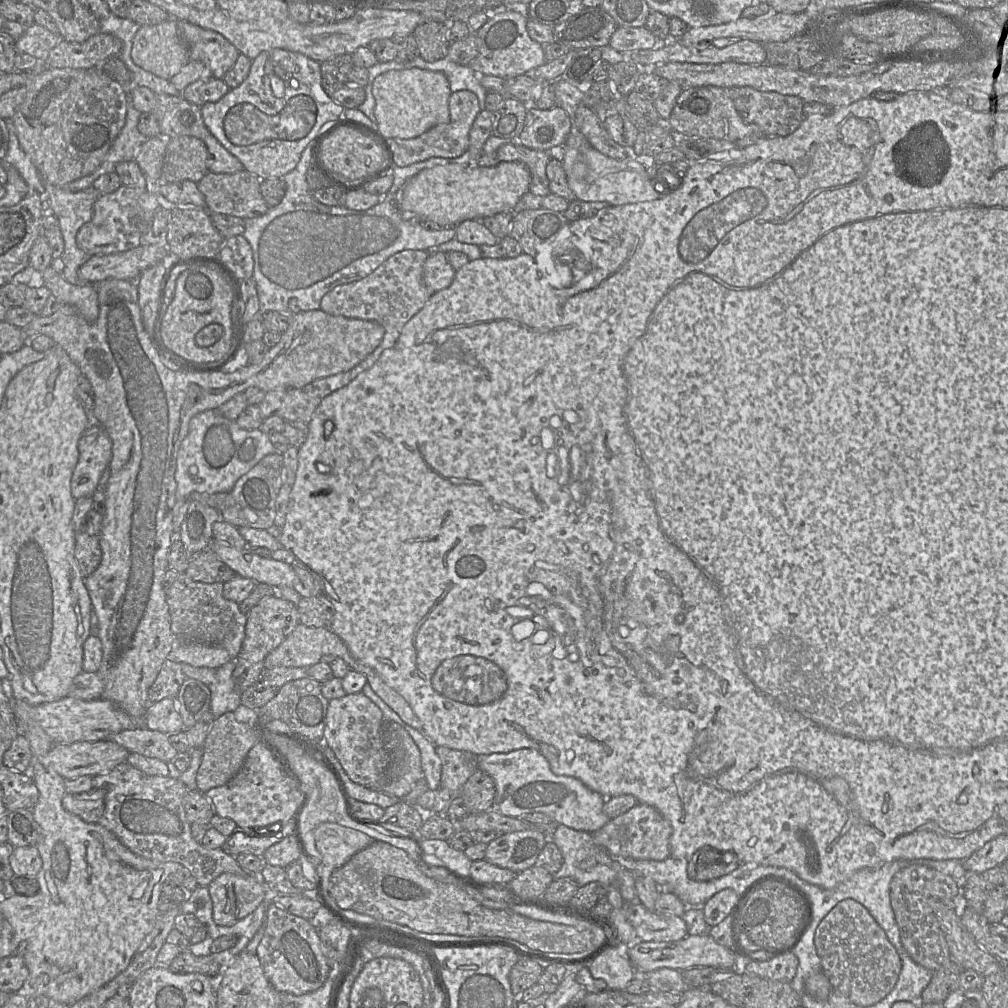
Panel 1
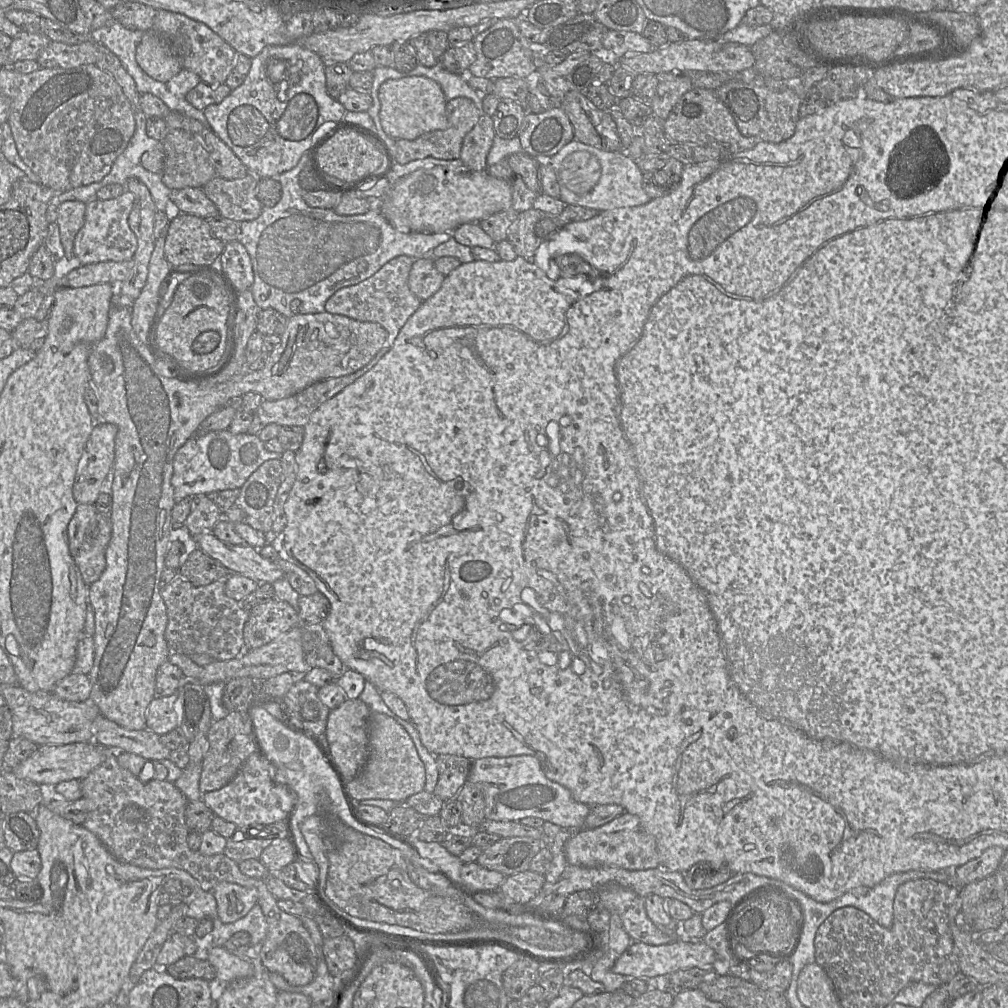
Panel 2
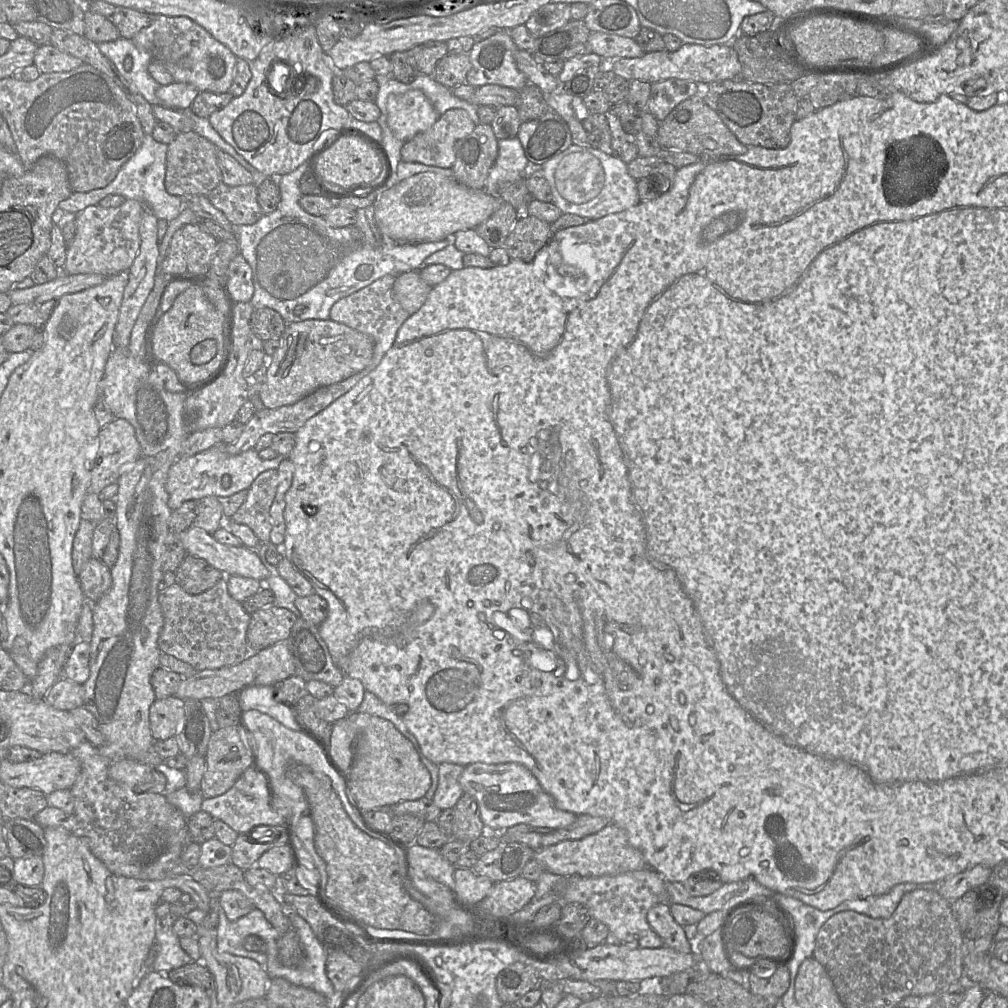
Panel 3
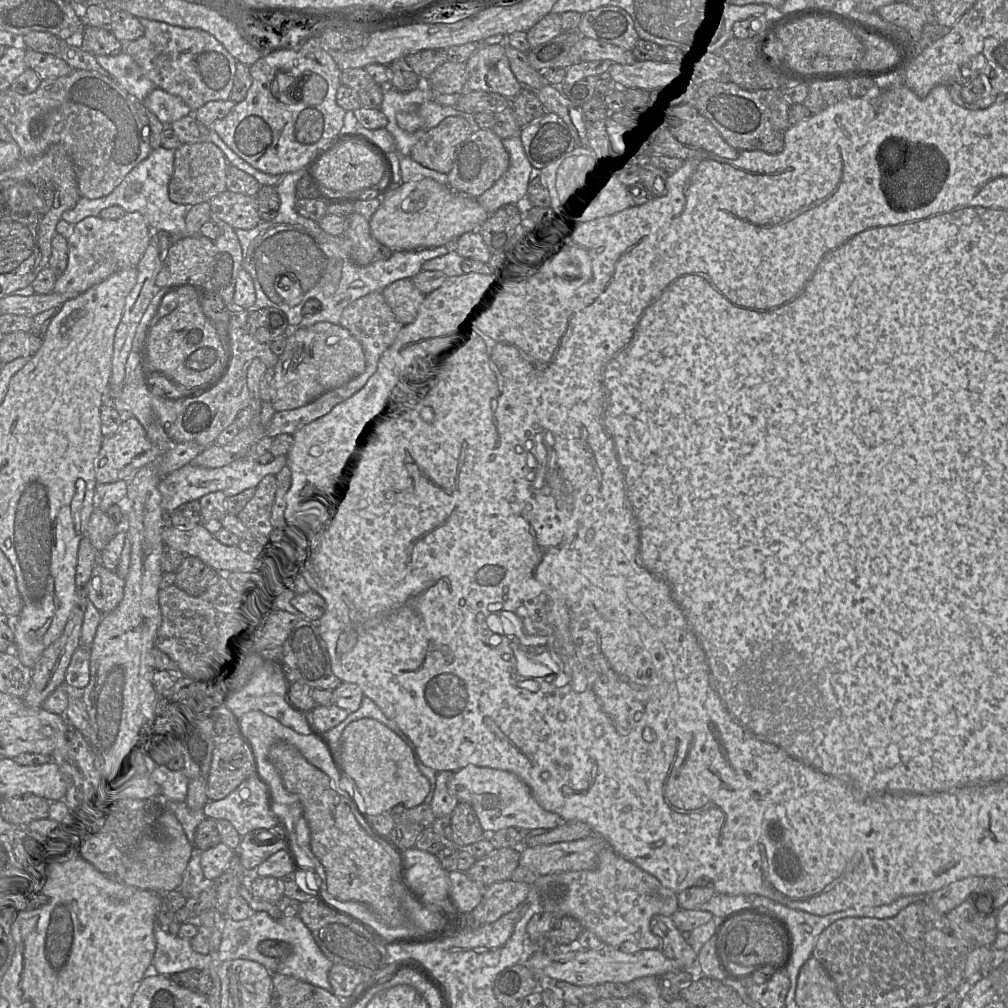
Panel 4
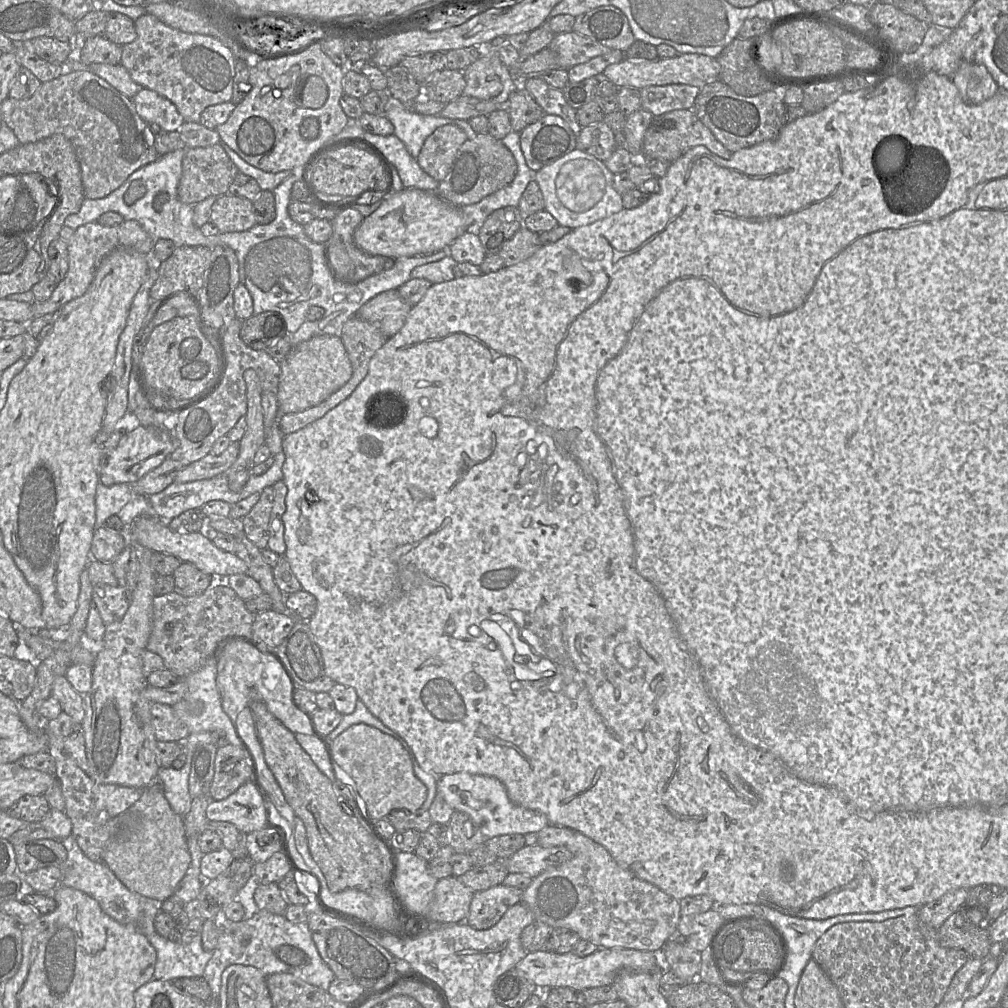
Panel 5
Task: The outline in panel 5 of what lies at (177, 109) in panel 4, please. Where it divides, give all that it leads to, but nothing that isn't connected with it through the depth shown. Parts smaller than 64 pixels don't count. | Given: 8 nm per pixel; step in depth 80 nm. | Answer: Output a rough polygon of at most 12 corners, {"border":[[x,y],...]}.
{"border":[[143,88],[132,101],[149,126],[178,131],[184,119],[176,106]]}

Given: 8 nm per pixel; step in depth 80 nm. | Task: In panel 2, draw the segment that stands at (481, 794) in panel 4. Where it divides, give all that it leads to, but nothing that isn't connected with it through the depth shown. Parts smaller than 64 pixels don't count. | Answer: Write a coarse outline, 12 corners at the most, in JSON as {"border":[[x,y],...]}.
{"border":[[531,755],[471,760],[485,817],[578,831],[591,809]]}

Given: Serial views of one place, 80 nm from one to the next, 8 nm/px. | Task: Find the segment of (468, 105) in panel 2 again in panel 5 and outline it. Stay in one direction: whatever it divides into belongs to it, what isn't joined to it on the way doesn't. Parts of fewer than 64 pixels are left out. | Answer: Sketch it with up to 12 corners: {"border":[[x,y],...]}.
{"border":[[442,125],[425,139],[416,160],[441,182],[467,139]]}

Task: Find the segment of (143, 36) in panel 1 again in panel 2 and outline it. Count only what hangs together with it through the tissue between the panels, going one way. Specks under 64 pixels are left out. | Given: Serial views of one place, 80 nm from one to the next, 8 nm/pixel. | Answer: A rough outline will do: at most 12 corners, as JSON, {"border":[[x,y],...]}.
{"border":[[153,31],[143,34],[136,61],[163,83],[181,70],[168,42]]}

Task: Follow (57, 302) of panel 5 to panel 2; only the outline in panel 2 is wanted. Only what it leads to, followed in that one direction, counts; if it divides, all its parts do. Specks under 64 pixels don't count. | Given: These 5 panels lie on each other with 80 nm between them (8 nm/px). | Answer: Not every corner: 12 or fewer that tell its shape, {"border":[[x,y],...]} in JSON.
{"border":[[133,193],[86,204],[81,265],[133,258]]}

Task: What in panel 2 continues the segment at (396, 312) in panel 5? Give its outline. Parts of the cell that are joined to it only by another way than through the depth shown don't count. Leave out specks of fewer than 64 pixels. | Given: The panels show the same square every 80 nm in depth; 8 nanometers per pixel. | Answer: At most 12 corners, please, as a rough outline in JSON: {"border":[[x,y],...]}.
{"border":[[434,259],[413,263],[410,291],[424,302],[441,288],[445,276]]}

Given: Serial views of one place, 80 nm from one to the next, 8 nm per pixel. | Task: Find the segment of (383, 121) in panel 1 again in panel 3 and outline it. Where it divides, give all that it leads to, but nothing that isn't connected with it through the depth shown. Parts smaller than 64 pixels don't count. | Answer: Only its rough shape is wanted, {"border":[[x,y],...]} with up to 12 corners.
{"border":[[419,89],[390,94],[387,125],[402,142],[439,114]]}

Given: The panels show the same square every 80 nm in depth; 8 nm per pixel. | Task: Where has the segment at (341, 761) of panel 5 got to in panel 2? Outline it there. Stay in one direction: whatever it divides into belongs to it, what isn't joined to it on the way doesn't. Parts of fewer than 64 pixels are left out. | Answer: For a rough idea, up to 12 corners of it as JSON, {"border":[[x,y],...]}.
{"border":[[370,712],[368,757],[345,782],[352,805],[404,802],[424,790],[414,743]]}

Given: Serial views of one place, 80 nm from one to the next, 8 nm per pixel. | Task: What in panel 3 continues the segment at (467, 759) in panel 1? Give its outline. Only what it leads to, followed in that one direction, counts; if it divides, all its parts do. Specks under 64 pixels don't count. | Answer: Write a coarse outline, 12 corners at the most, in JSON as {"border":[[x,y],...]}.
{"border":[[438,765],[432,801],[443,811],[463,795],[459,779],[464,767]]}

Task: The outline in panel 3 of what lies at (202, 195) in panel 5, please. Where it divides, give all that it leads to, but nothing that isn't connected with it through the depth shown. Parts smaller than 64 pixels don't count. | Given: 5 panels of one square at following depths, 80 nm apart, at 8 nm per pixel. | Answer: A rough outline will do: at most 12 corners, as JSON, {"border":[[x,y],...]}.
{"border":[[195,131],[168,144],[166,191],[207,196],[222,182],[216,145]]}

